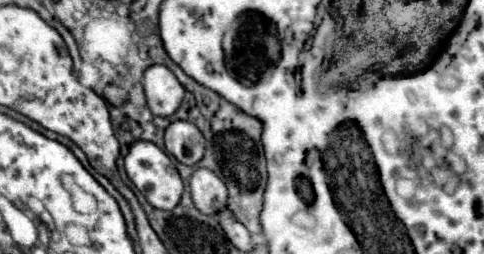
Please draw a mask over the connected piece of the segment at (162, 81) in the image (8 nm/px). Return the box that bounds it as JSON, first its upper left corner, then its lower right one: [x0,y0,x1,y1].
[143,66,185,116]

